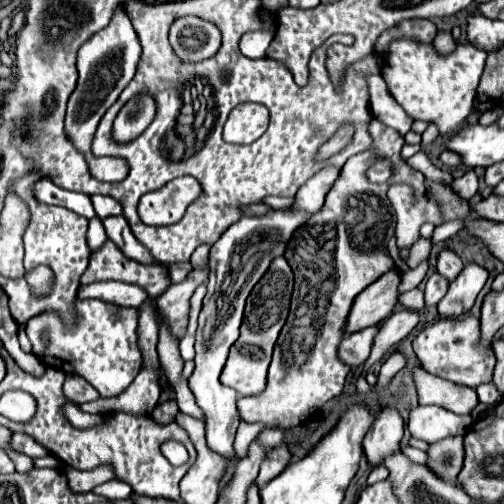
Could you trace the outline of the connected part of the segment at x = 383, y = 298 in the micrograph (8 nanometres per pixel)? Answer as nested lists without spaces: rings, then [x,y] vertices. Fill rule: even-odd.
[[[388,271],[368,289],[364,289],[350,307],[348,321],[344,325],[344,335],[352,335],[360,329],[384,321],[398,303],[398,283],[400,283],[400,273]]]

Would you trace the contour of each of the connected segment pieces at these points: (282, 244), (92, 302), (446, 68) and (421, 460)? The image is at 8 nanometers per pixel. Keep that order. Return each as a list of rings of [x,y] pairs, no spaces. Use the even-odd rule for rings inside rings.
[[[298,209],[298,211],[272,211],[262,217],[242,217],[238,223],[234,223],[216,245],[210,249],[210,275],[208,275],[208,291],[204,297],[204,305],[198,317],[198,331],[196,331],[196,369],[190,377],[190,391],[196,397],[198,407],[204,413],[206,423],[206,441],[208,447],[228,459],[234,459],[234,437],[240,423],[238,411],[236,411],[236,391],[230,387],[224,387],[218,377],[222,373],[224,361],[228,357],[230,345],[236,341],[244,303],[250,295],[252,287],[260,281],[260,277],[268,271],[270,263],[284,255],[288,241],[292,239],[292,233],[304,225],[310,219],[310,213]]]
[[[76,299],[74,309],[76,325],[72,329],[62,327],[62,323],[54,319],[54,311],[44,311],[26,323],[32,353],[48,367],[64,373],[78,373],[100,393],[100,397],[120,395],[142,367],[142,355],[136,345],[138,309],[108,305],[98,299]],[[42,333],[48,335],[48,341],[42,341]]]
[[[398,39],[390,45],[382,75],[392,97],[406,109],[408,115],[438,125],[442,135],[458,133],[474,107],[478,81],[484,69],[486,53],[474,45],[458,45],[454,53],[442,57],[432,45],[422,45],[410,39]]]
[[[406,446],[403,449],[401,449],[402,452],[413,462],[418,464],[426,464],[427,461],[427,455],[426,452],[419,450],[417,448]]]

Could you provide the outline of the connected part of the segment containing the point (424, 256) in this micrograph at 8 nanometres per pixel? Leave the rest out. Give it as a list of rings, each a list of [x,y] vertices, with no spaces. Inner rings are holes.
[[[418,239],[414,245],[412,245],[412,251],[410,251],[410,257],[408,257],[408,267],[418,267],[422,261],[428,261],[430,259],[430,251],[432,251],[432,243],[428,239]]]

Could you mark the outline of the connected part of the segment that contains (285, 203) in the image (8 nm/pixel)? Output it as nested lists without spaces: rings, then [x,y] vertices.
[[[268,196],[265,197],[262,202],[266,203],[272,209],[285,209],[290,207],[294,203],[295,198],[284,198],[284,197],[275,197]]]

